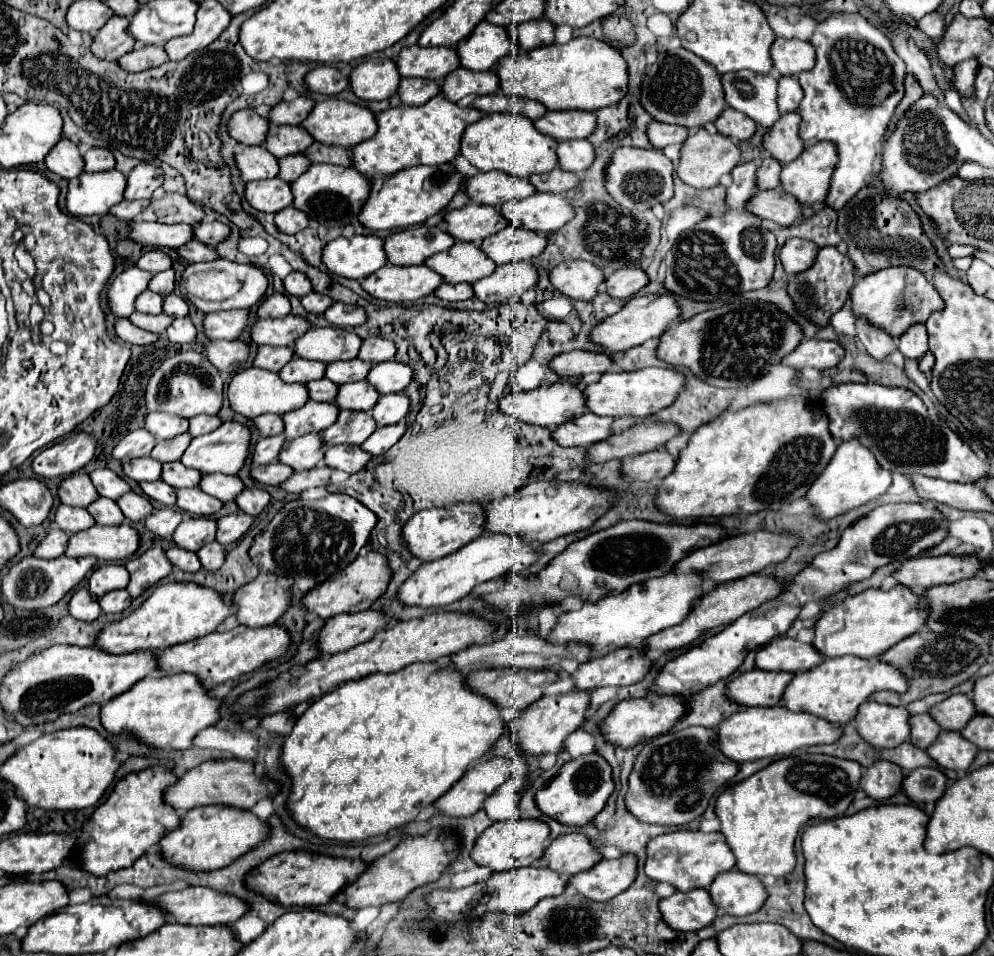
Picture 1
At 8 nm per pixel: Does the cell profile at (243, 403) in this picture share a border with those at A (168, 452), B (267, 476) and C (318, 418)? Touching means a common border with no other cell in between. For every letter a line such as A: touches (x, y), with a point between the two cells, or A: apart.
A: apart
B: apart
C: touches (297, 408)

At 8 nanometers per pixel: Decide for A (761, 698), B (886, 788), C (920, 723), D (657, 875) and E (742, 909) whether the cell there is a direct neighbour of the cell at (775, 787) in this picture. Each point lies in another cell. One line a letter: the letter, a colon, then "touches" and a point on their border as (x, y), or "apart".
A: apart
B: touches (859, 779)
C: apart
D: touches (729, 848)
E: touches (745, 873)

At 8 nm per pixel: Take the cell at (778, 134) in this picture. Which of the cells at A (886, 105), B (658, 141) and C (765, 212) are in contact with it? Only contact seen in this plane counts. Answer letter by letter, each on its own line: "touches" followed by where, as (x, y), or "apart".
A: touches (798, 128)
B: apart
C: apart

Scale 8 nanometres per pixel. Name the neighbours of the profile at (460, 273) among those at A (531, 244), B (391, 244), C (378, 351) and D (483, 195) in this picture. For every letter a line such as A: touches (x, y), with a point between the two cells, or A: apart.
A: touches (487, 255)
B: touches (439, 252)
C: apart
D: apart

